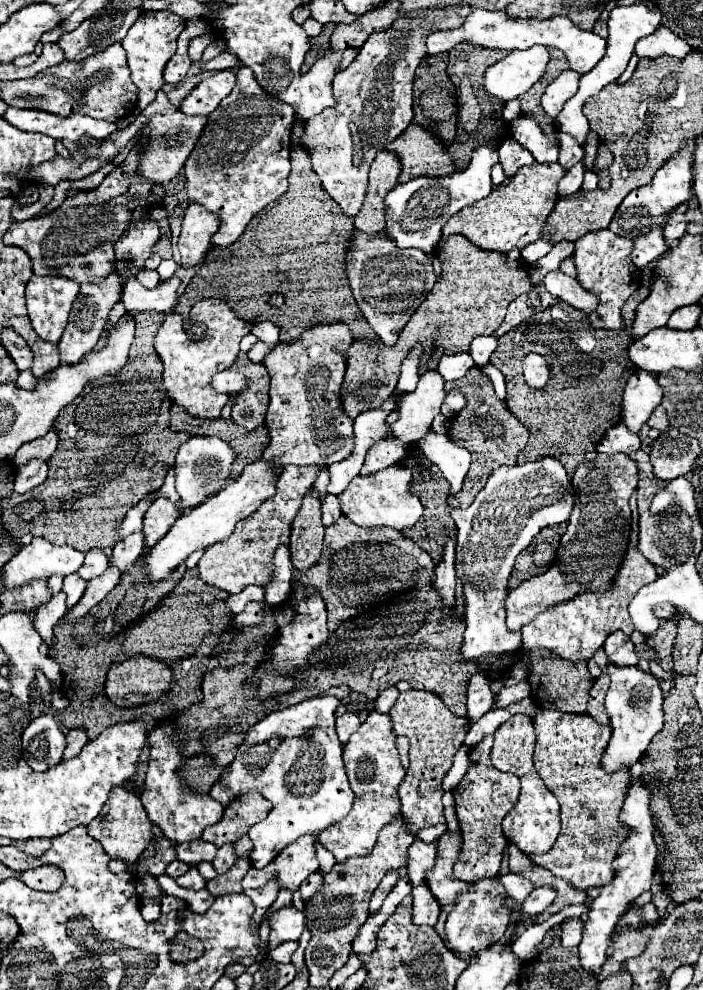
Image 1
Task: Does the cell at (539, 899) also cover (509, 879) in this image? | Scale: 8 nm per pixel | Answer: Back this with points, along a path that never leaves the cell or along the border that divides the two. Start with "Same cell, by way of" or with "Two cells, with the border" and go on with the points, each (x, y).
Two cells, with the border (509, 897), (516, 904), (522, 905), (523, 901), (526, 901), (526, 898), (535, 890), (535, 887)

